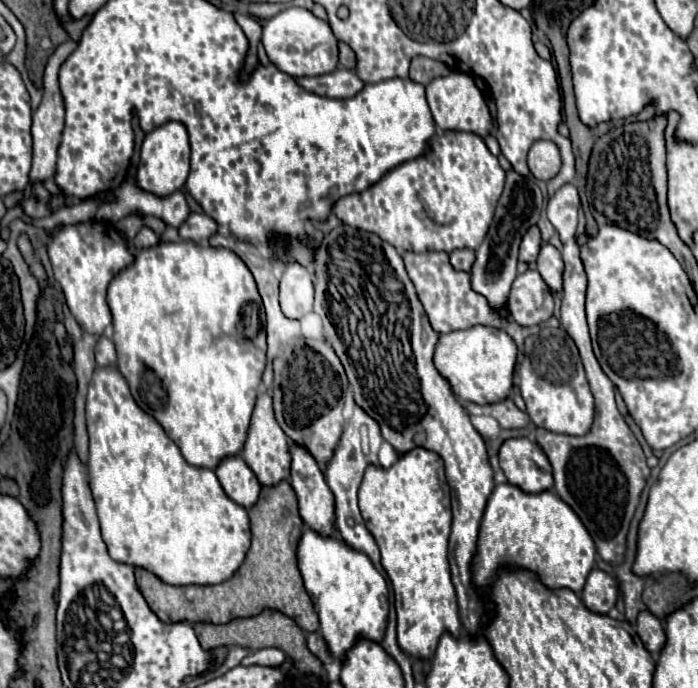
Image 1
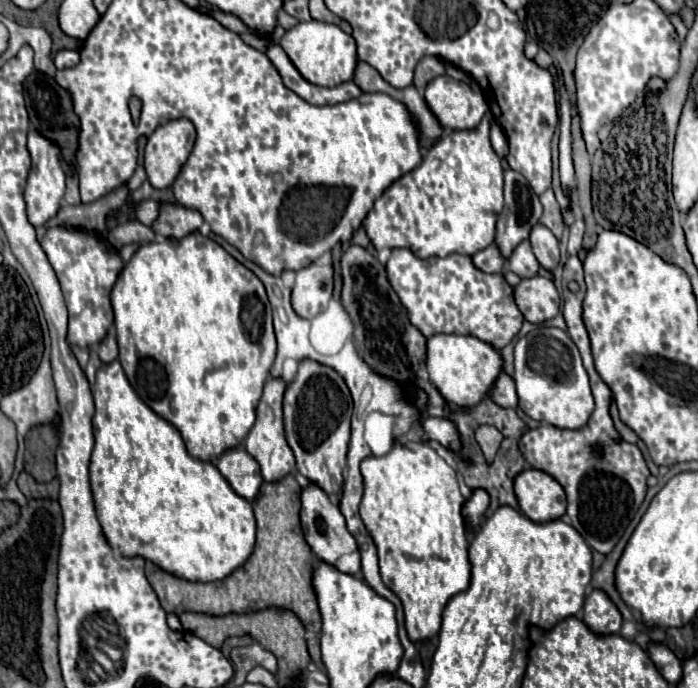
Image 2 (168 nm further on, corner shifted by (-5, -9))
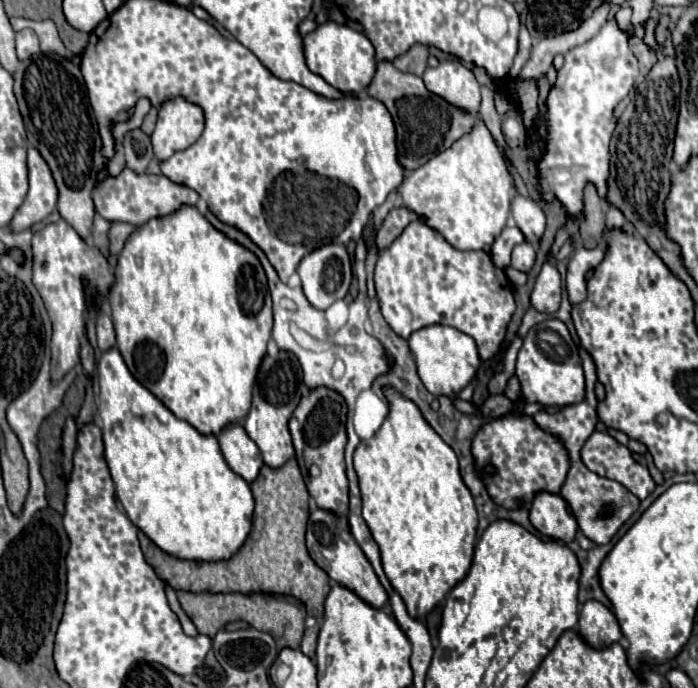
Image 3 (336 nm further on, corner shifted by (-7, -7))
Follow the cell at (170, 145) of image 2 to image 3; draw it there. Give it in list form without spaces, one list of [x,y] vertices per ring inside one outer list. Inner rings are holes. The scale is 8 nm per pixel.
[[[174,97],[158,107],[158,121],[152,133],[154,153],[160,161],[168,159],[172,153],[190,147],[204,131],[204,111],[186,101],[184,97]]]

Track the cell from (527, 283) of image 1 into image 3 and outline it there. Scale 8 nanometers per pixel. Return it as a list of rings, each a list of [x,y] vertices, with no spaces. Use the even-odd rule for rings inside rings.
[[[544,263],[530,295],[532,307],[542,313],[556,313],[560,307],[560,293],[562,293],[562,279],[558,269],[550,263]]]

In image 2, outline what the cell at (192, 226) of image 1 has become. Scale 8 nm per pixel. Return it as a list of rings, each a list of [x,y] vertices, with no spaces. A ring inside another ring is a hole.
[[[162,205],[158,221],[154,223],[154,231],[168,239],[182,239],[204,225],[204,219],[198,211],[186,209],[182,205]]]

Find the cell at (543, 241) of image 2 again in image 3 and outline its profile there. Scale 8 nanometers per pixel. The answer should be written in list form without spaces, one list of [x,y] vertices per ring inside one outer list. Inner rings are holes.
[[[516,195],[512,199],[512,217],[518,229],[526,235],[526,241],[538,247],[538,241],[546,229],[546,215],[542,207],[530,197]]]

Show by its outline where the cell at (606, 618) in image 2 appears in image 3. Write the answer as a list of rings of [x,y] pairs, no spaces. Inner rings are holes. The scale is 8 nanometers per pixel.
[[[586,601],[578,615],[578,635],[594,649],[618,643],[622,633],[614,613],[598,601]]]

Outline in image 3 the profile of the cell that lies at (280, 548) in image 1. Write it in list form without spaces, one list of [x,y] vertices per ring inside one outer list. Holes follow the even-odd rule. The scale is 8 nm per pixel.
[[[288,459],[282,467],[272,469],[268,465],[264,465],[256,477],[256,481],[250,483],[254,499],[256,499],[256,509],[254,515],[260,515],[264,519],[264,529],[258,541],[246,541],[236,555],[232,555],[226,561],[186,561],[186,559],[178,559],[174,555],[164,553],[158,545],[154,545],[142,531],[138,531],[138,539],[144,551],[146,561],[154,567],[156,575],[170,583],[174,589],[188,589],[188,591],[210,591],[210,593],[252,593],[252,591],[264,591],[264,593],[282,593],[282,595],[292,595],[298,597],[304,605],[308,615],[316,617],[318,621],[322,619],[324,613],[324,599],[330,591],[330,579],[328,575],[310,559],[308,551],[306,551],[306,543],[304,543],[304,533],[306,533],[306,521],[308,521],[308,491],[300,473],[300,467],[296,463],[296,459]]]

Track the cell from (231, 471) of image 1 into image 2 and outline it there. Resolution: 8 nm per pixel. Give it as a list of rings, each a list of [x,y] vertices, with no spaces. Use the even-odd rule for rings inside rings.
[[[244,447],[224,451],[218,457],[216,467],[238,495],[242,495],[246,501],[254,501],[264,479],[260,475],[258,463],[246,453]]]

